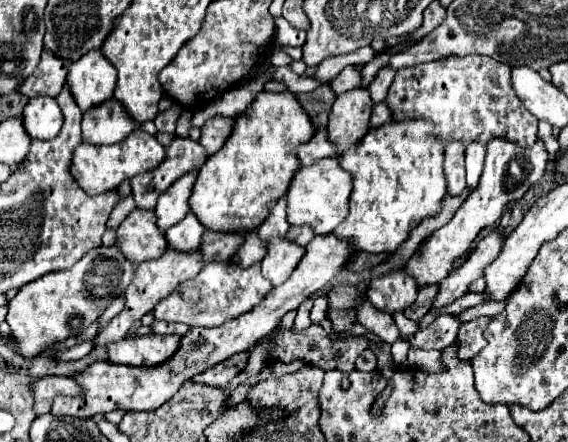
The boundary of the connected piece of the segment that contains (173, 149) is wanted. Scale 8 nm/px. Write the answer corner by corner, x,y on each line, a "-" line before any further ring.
180,136
172,140
166,152
168,152
166,160
160,166
130,180
132,196
136,202
136,208
140,210
154,210
158,196
172,182
176,182
178,178
182,178
192,170
198,170
208,158
200,142
194,142
190,138
180,138

